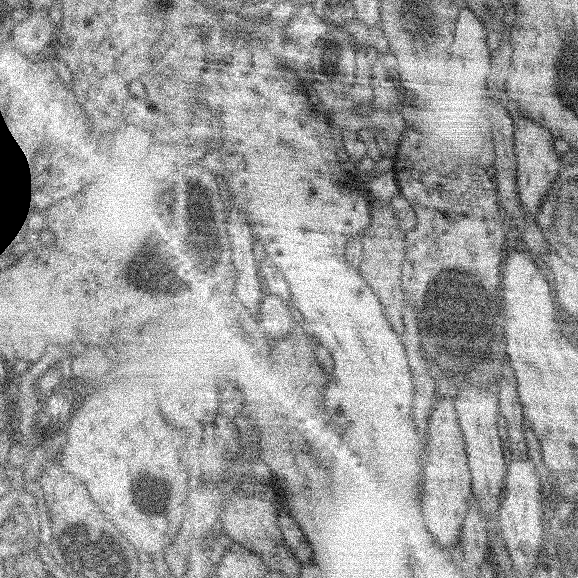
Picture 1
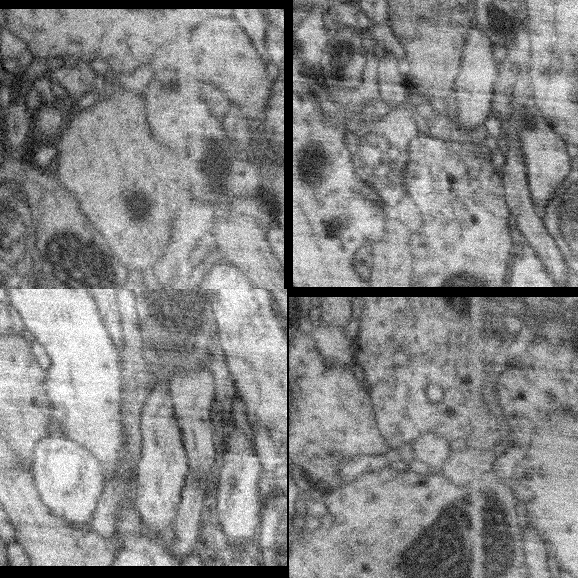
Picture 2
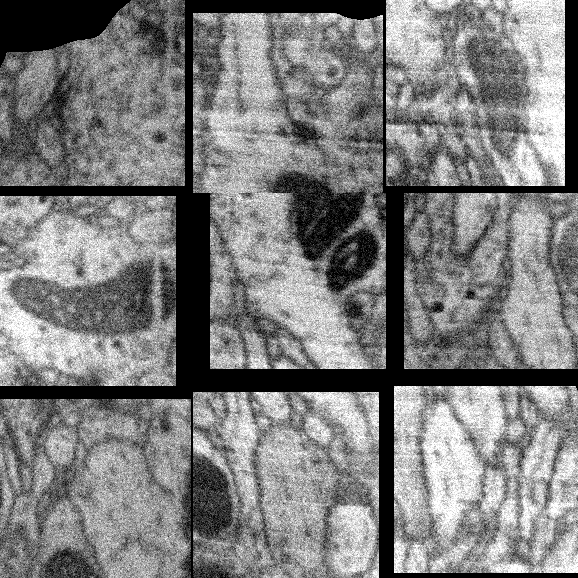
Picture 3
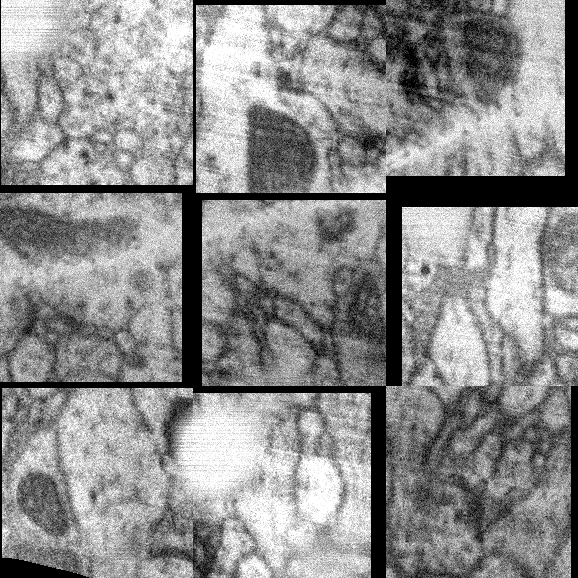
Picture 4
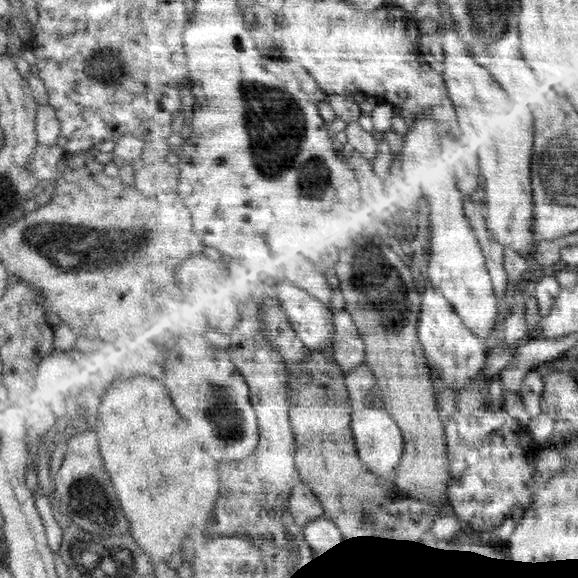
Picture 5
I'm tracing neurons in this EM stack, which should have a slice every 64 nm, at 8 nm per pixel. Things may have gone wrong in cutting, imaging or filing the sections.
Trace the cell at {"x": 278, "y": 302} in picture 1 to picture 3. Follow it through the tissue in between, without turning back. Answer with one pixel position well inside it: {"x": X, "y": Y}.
{"x": 276, "y": 404}

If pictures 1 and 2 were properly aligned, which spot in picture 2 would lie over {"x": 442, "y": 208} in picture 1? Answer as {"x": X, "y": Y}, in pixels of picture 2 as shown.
{"x": 452, "y": 213}

